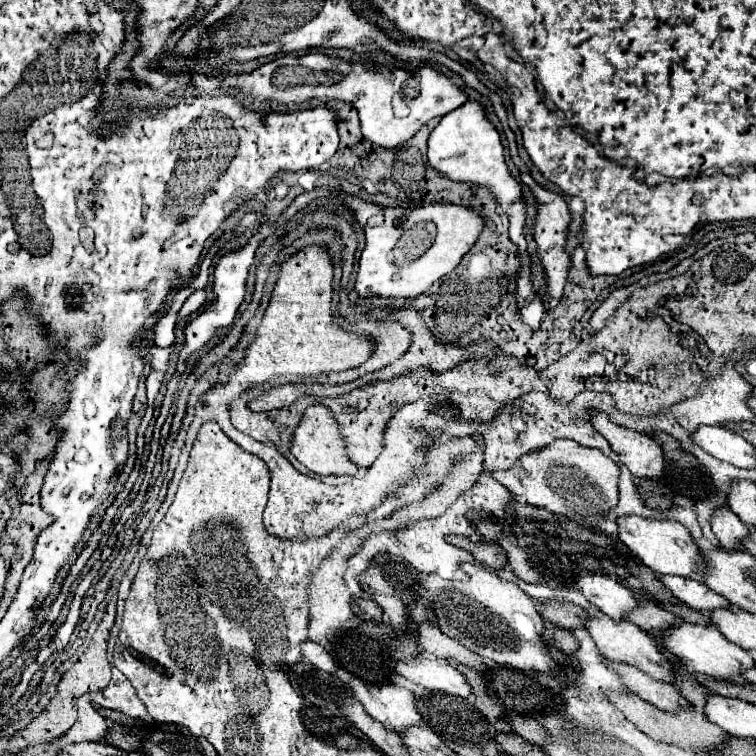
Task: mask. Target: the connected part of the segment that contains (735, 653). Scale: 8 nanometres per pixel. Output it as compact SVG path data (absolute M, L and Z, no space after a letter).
M679 623L673 625L669 629L663 631L663 649L671 655L675 655L675 659L683 665L687 665L689 669L701 673L701 675L711 675L715 679L729 679L735 683L743 683L741 677L741 669L749 669L755 665L755 659L741 647L725 641L725 637L721 637L721 633L717 633L717 629L713 629L711 625L697 625L697 623Z

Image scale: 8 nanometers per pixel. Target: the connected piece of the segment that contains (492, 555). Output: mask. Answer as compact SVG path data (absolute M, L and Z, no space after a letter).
M447 535L445 537L447 543L453 543L455 547L461 547L461 549L467 549L477 561L493 567L493 569L499 569L505 565L505 551L497 545L497 543L485 543L485 541L471 541L463 535Z

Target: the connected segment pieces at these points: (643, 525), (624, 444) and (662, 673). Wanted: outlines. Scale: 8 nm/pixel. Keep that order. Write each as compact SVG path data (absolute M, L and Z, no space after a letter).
M621 515L617 517L619 539L655 573L659 575L681 575L693 577L697 569L693 569L693 561L697 561L697 545L691 533L673 519L647 519L639 515Z
M593 409L591 413L593 427L601 433L611 449L617 453L619 461L635 475L635 477L659 477L663 475L663 451L659 443L635 429L627 429L615 425L603 411Z
M595 613L591 615L587 621L585 621L585 629L589 631L589 635L593 637L597 649L613 659L613 661L625 661L637 669L641 669L643 673L651 675L653 679L659 679L659 681L665 681L665 683L671 683L673 681L673 673L671 673L671 661L667 659L667 655L653 643L653 639L637 629L637 625L633 625L631 621L627 619L621 619L621 621L613 621L611 617L607 617L605 613Z

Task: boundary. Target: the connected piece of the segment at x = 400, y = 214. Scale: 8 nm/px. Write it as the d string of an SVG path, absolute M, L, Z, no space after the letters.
M347 197L347 205L357 213L367 235L367 247L361 253L355 283L357 293L365 297L383 295L393 299L415 299L459 265L485 227L485 219L479 209L455 203L433 203L403 209L381 207L359 197Z

